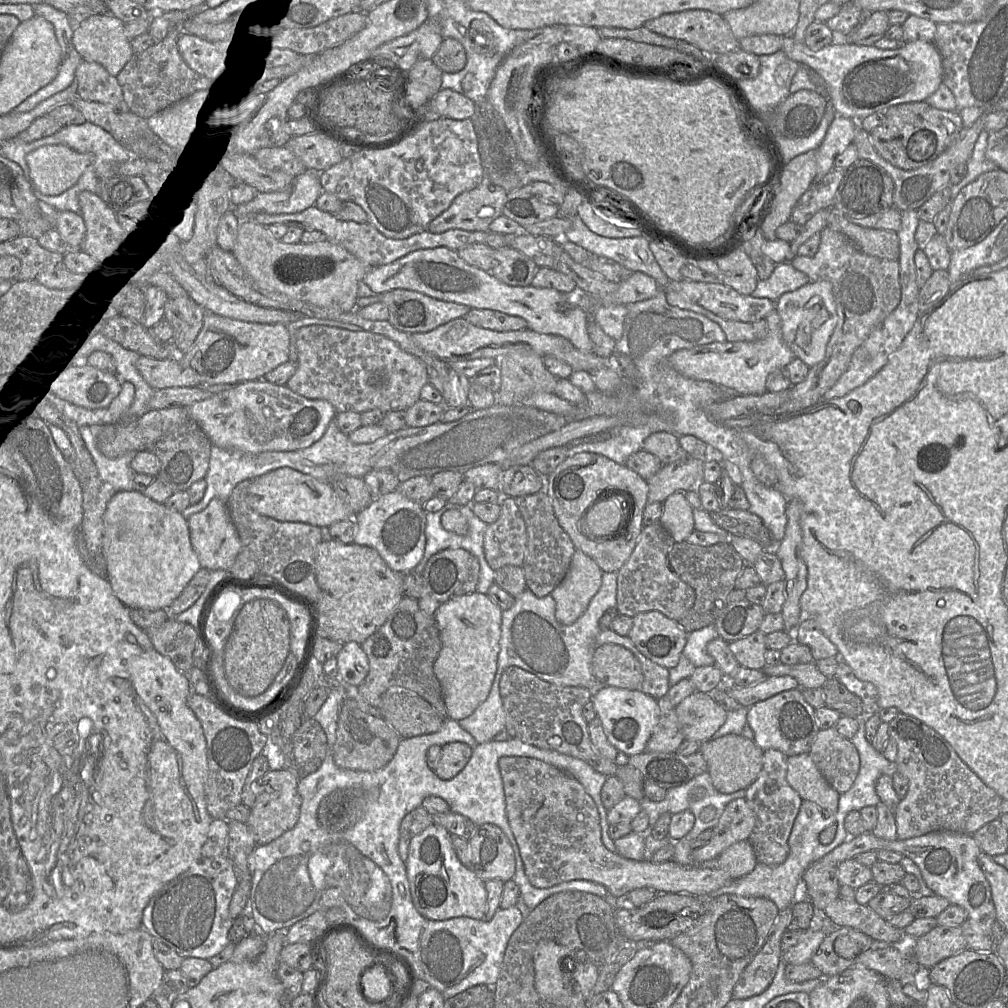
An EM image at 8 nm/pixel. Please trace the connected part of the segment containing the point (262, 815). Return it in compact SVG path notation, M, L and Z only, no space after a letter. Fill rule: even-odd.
M288 768L269 770L256 785L256 800L247 822L257 845L268 844L292 829L300 815L302 798L298 793L299 777Z

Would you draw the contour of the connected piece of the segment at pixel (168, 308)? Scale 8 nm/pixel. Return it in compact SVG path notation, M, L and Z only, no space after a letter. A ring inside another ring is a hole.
M189 296L167 299L165 302L163 318L172 327L173 337L171 344L177 349L178 355L185 354L192 346L203 326L205 313L206 311Z

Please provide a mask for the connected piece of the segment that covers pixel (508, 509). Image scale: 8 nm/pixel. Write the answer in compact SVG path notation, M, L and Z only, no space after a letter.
M503 497L500 501L501 513L499 518L488 525L484 534L483 549L485 559L494 571L505 566L522 567L527 548L527 531L525 522L514 498Z

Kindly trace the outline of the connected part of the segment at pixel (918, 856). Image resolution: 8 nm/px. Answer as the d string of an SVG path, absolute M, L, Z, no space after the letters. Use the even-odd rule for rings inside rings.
M937 831L905 840L885 840L874 836L873 833L865 832L860 836L849 837L845 843L821 860L838 866L843 861L854 859L860 853L881 849L910 858L919 867L926 885L935 895L944 897L950 904L964 908L973 929L991 936L992 924L996 920L995 907L990 884L978 862L982 851L972 834Z

